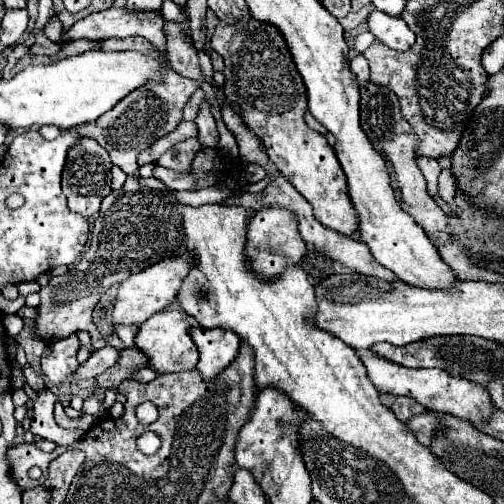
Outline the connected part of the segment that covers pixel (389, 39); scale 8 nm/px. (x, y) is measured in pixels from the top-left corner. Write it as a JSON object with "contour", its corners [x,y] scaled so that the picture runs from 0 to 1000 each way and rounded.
{"contour":[[[744,20],[732,28],[728,48],[732,48],[732,60],[748,71],[748,79],[756,79],[760,87],[768,87],[780,99],[804,103],[823,87],[823,67],[804,48],[800,36],[784,36],[764,24]]]}

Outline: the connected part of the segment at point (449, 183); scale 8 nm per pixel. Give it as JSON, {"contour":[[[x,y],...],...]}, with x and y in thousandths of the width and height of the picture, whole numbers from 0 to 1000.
{"contour":[[[877,335],[869,353],[871,385],[877,395],[891,405],[901,423],[911,419],[911,413],[901,403],[903,387],[903,355],[893,335]]]}

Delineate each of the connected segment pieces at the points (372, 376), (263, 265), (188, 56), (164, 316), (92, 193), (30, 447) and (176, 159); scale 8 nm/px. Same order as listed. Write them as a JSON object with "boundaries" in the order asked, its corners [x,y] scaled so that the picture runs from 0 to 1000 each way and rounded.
{"boundaries":[[[[732,690],[704,694],[704,698],[720,714],[720,726],[728,730],[728,746],[752,778],[768,778],[780,786],[812,786],[855,817],[899,821],[915,833],[946,837],[954,829],[966,829],[978,813],[970,778],[958,766],[946,766],[942,758],[931,758],[923,750],[903,750],[891,738],[879,738],[871,730],[800,730],[752,702],[740,702],[740,694],[732,694]]],[[[530,409],[506,421],[490,452],[490,512],[514,548],[522,552],[554,548],[569,524],[589,524],[605,500],[609,484],[601,480],[589,456],[589,433],[577,413]]],[[[331,44],[327,52],[327,71],[331,71],[331,115],[335,127],[347,143],[355,143],[367,155],[383,159],[403,159],[399,139],[395,139],[395,119],[391,119],[391,99],[375,87],[367,67],[359,63],[355,48]]],[[[331,611],[284,639],[276,647],[276,663],[268,667],[268,683],[276,694],[284,694],[296,706],[296,726],[308,730],[315,742],[331,738],[363,738],[363,734],[383,734],[391,726],[391,687],[375,663],[379,643],[375,627],[363,615],[351,611]]],[[[161,274],[157,286],[137,298],[133,325],[125,333],[125,385],[133,389],[141,421],[165,425],[169,433],[185,433],[196,421],[204,389],[220,381],[220,329],[212,298],[204,298],[185,274]]],[[[46,877],[46,881],[34,881],[34,885],[26,885],[22,893],[18,893],[18,905],[22,909],[50,909],[54,917],[54,925],[62,929],[62,925],[77,925],[81,933],[89,933],[93,925],[97,925],[97,917],[105,913],[105,909],[113,909],[113,905],[121,905],[125,897],[129,897],[133,889],[129,885],[113,885],[105,897],[85,897],[85,893],[77,893],[69,881],[54,881],[54,877]]],[[[371,274],[359,286],[347,286],[339,302],[327,302],[315,317],[312,329],[339,333],[339,337],[371,337],[383,321],[383,310],[395,302],[399,286],[391,274]]]]}

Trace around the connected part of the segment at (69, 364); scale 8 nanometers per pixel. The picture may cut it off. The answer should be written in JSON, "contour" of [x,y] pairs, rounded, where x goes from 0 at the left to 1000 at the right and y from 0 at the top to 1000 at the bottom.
{"contour":[[[141,663],[137,671],[105,675],[93,683],[85,706],[81,706],[81,730],[89,742],[89,754],[105,766],[125,762],[141,742],[153,734],[153,694],[157,694],[157,671],[153,663]]]}

